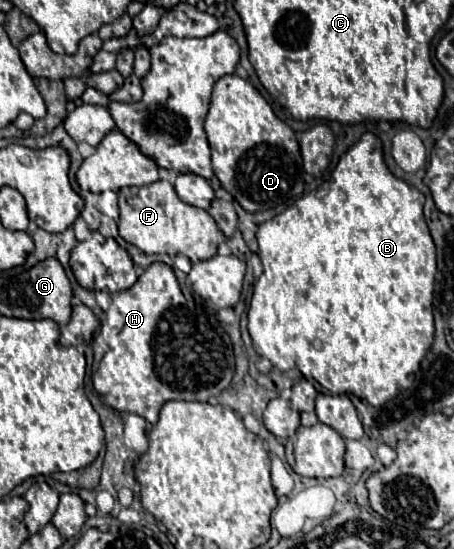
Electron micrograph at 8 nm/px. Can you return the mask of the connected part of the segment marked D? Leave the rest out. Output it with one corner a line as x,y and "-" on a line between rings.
237,74
223,76
215,82
205,132
215,176
243,210
261,212
275,206
287,208
303,196
305,172
295,132
275,116
251,82

